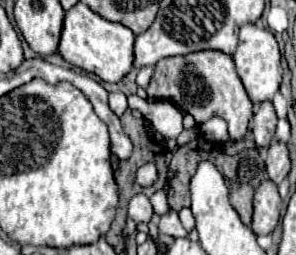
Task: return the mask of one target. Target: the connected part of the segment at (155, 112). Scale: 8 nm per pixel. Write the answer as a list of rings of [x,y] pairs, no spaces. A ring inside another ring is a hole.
[[[136,94],[128,97],[128,108],[130,110],[140,110],[144,116],[148,116],[152,126],[166,140],[176,140],[178,134],[182,132],[182,112],[168,100],[152,102],[152,100],[144,100]]]

